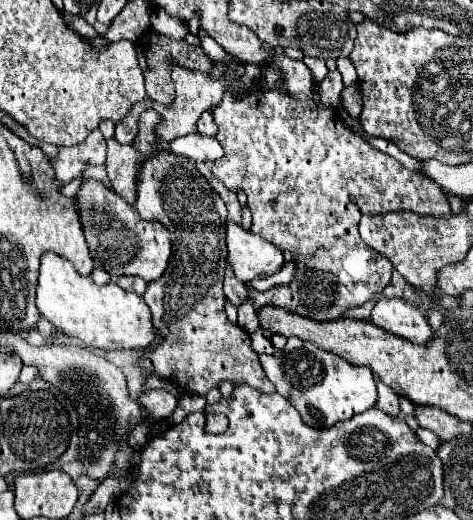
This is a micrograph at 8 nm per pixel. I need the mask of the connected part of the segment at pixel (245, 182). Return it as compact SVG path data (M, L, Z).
M281 54L275 58L273 68L279 68L285 74L281 86L265 90L263 86L253 84L255 88L249 88L249 92L241 96L225 92L221 104L211 108L219 126L217 140L225 150L225 156L215 160L213 174L229 190L247 192L247 202L253 212L253 232L277 248L293 252L293 258L297 260L297 276L289 286L275 286L265 292L248 289L247 300L253 300L255 312L263 306L281 306L283 310L291 310L311 320L337 320L345 310L365 304L391 280L391 262L369 248L359 236L357 224L361 214L413 210L417 214L447 216L451 212L449 202L431 178L409 172L391 156L371 148L353 130L347 130L343 122L337 120L337 112L319 102L317 86L303 62Z

